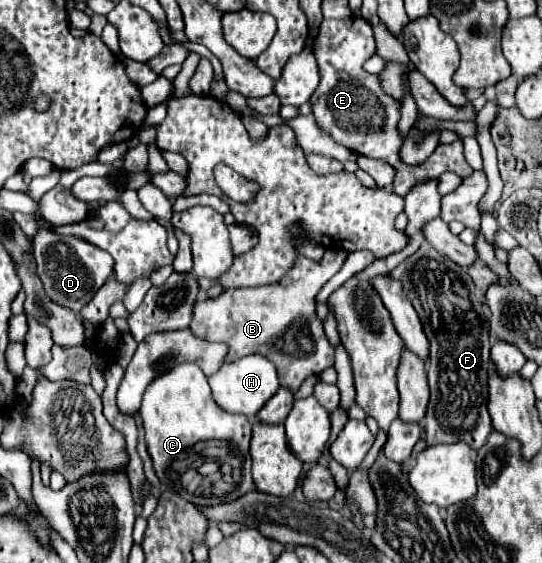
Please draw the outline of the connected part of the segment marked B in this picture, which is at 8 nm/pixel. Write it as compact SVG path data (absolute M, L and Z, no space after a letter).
M327 249L321 263L307 257L297 259L293 271L289 271L281 283L227 289L215 299L197 301L189 329L201 339L227 343L229 353L225 361L235 361L249 353L261 353L275 363L281 387L297 391L307 377L321 375L323 369L333 367L335 353L325 337L323 321L315 313L315 295L343 267L345 259L347 251Z

